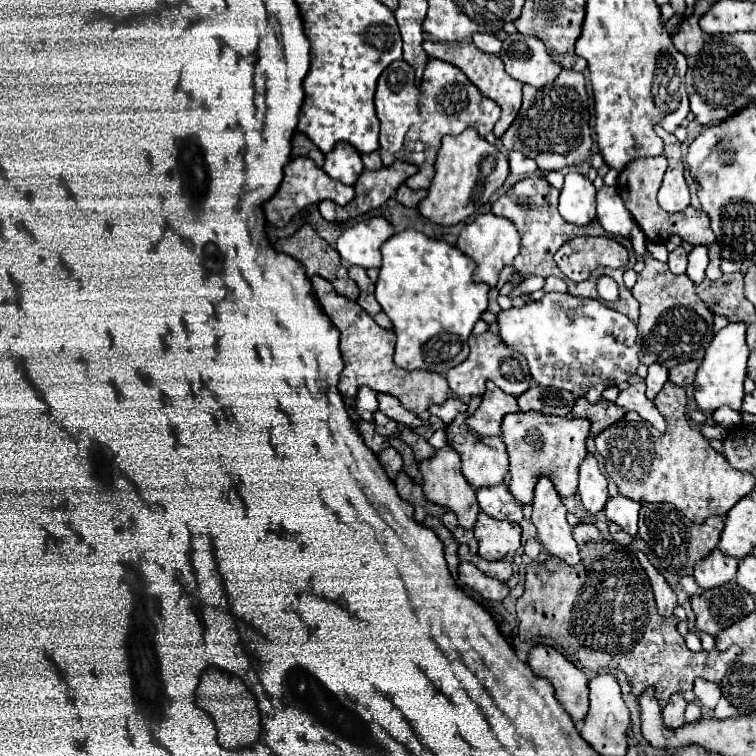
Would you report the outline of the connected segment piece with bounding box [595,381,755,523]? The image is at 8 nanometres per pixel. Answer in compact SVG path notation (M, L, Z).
M667 381L653 401L667 421L665 433L659 433L637 413L625 413L621 421L595 437L595 447L605 461L607 475L617 483L621 495L633 501L671 503L693 523L703 523L711 515L723 517L753 489L755 477L733 469L727 459L709 445L703 433L691 425L685 415L685 387Z

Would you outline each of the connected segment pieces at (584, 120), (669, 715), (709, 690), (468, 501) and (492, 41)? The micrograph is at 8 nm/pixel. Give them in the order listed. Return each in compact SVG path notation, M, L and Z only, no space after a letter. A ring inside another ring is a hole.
M563 69L559 77L545 87L523 87L523 105L517 119L501 137L507 151L523 151L537 161L537 167L547 171L561 171L575 167L591 157L591 131L589 131L589 97L583 73Z
M679 693L671 695L669 703L667 703L665 709L663 709L663 721L665 721L665 725L667 725L669 729L677 729L677 727L685 725L685 719L683 719L685 707L687 707L687 703L685 703L685 699L683 699Z
M695 679L695 687L693 687L697 699L701 701L701 705L715 709L717 701L721 699L721 687L717 683L705 681L705 679Z
M443 447L439 449L431 459L419 463L419 471L423 475L423 493L425 497L441 507L451 509L457 515L457 521L465 529L473 529L479 513L479 503L475 499L475 489L467 483L467 479L461 473L461 459L453 447Z
M475 33L473 43L485 53L499 53L501 51L501 41L491 33Z

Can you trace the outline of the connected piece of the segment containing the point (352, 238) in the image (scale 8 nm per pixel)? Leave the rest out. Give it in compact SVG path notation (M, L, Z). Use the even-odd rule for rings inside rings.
M373 217L343 231L335 243L335 249L341 255L341 259L349 265L359 265L363 269L381 267L379 247L393 233L393 225L387 219Z

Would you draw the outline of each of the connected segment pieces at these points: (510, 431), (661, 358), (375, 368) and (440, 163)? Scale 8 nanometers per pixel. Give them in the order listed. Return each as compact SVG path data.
M537 411L511 413L511 415L503 417L501 429L503 429L501 439L503 439L503 443L507 447L507 453L509 453L509 475L511 475L511 481L509 481L507 489L511 491L511 495L519 503L531 503L533 501L533 487L535 487L535 483L537 483L539 477L549 477L561 497L575 495L579 465L581 465L581 461L587 455L587 449L585 449L585 439L589 435L589 423L587 423L587 419L551 417L551 415L541 415Z
M635 225L631 232L631 244L637 255L642 256L645 268L633 287L633 297L641 303L641 317L637 321L639 329L639 359L643 365L659 363L667 369L679 365L681 361L695 359L703 361L705 351L715 335L713 313L703 305L695 293L695 283L687 275L671 275L667 263L655 261L645 248L645 235Z
M319 275L311 277L313 291L325 309L327 317L333 321L333 325L341 331L341 355L345 361L345 369L339 379L339 393L345 397L357 397L357 389L361 385L371 387L377 393L389 393L395 395L403 407L407 407L413 413L423 413L433 403L445 403L449 397L449 385L445 375L441 373L409 373L393 363L393 349L395 349L395 333L379 327L355 301L349 301L343 295L337 295L329 281L325 281Z
M465 129L459 135L445 135L435 159L435 177L427 197L419 203L419 211L431 223L455 225L483 207L493 191L505 183L507 175L507 157L495 145L489 145L483 137L479 137L475 129Z

